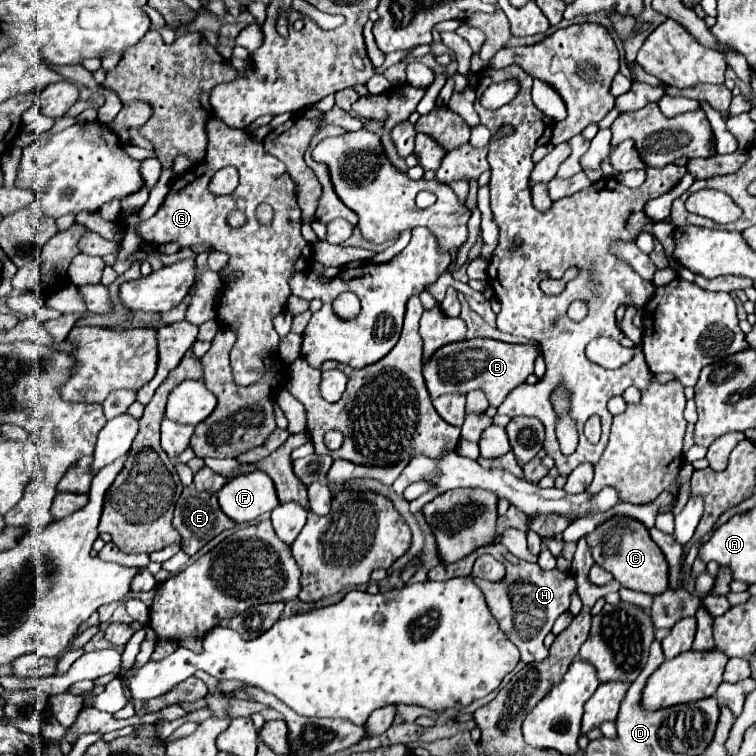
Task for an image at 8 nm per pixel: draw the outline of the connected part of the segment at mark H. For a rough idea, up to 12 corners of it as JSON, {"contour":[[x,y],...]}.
{"contour":[[501,542],[431,568],[429,580],[469,576],[475,558],[505,566],[475,580],[525,664],[547,658],[543,638],[577,588]]}

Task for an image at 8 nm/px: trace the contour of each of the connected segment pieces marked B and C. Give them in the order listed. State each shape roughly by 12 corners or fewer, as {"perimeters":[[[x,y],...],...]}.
{"perimeters":[[[451,342],[423,366],[431,398],[483,390],[489,406],[533,372],[537,348]],[[613,516],[587,536],[593,560],[631,590],[667,590],[649,528]]]}

